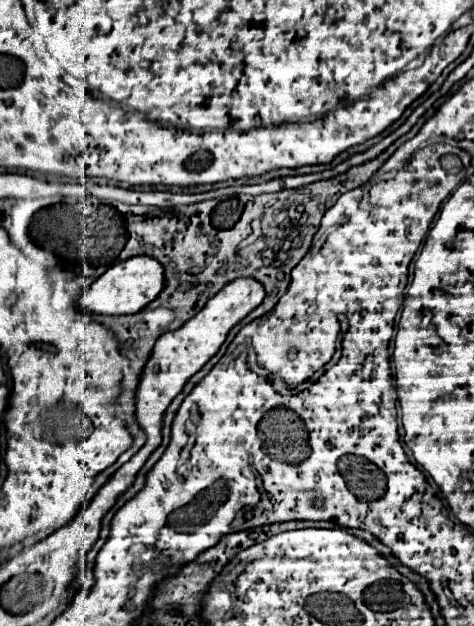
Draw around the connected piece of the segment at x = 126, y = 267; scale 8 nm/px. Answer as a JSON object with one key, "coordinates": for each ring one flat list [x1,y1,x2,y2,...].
{"coordinates":[[138,255,126,261,112,265,104,275,100,275,78,299,78,307,100,313,100,315,132,315,144,309,164,287,164,269,162,265,148,257]]}

